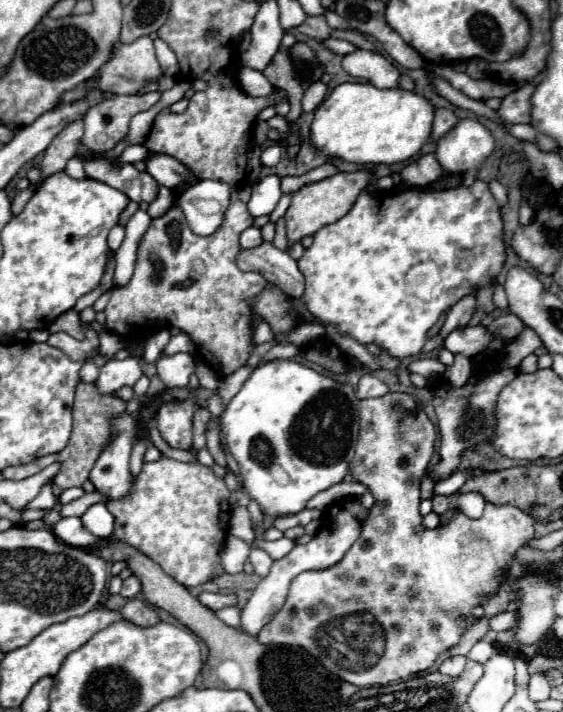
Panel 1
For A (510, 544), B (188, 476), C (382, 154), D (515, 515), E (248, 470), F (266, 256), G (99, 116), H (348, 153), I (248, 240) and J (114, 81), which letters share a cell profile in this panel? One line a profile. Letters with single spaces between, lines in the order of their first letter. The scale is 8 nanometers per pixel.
A D
B
C H
E
F
G
I
J

